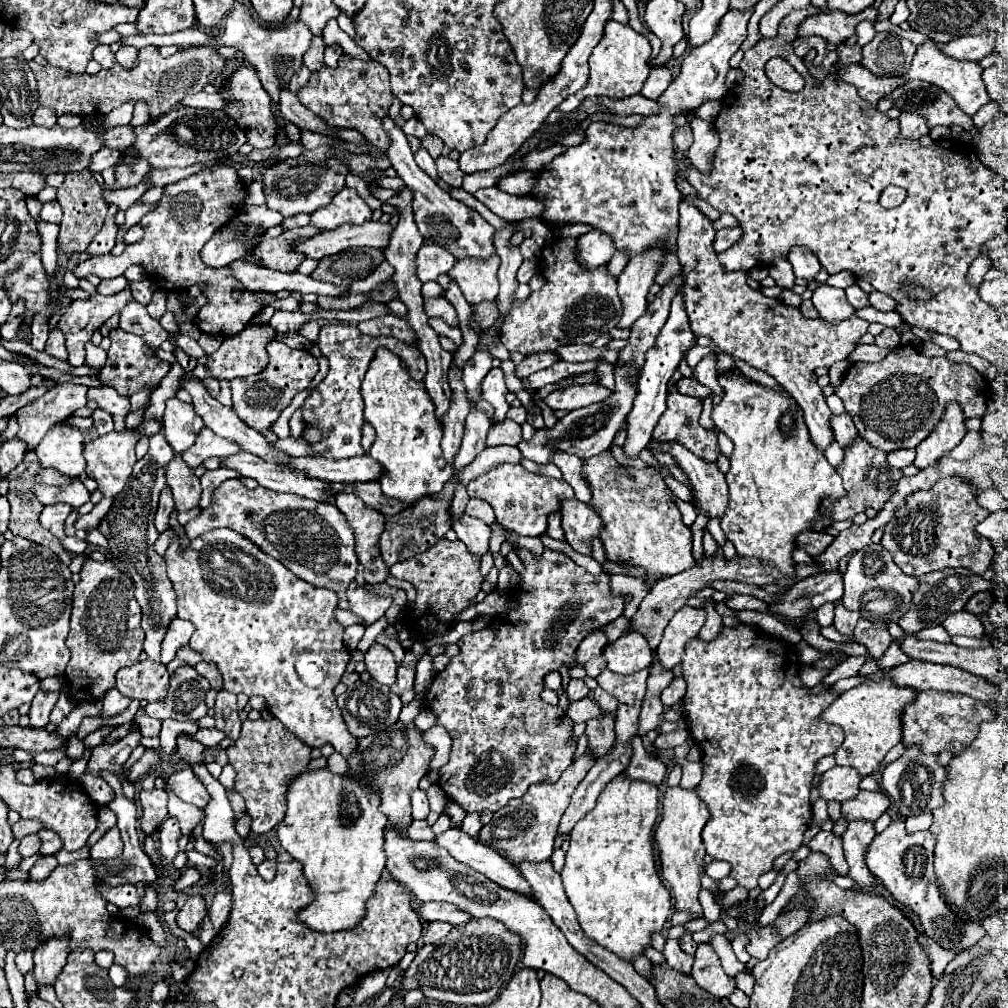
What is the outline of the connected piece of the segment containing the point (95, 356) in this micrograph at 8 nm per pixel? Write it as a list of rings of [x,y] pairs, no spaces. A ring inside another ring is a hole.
[[[88,342],[86,346],[86,364],[100,370],[106,364],[106,352],[100,346],[94,346]]]

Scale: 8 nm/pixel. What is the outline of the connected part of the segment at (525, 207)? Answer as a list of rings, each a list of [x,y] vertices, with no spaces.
[[[482,188],[472,194],[484,206],[488,206],[496,216],[504,220],[524,220],[524,218],[540,218],[544,208],[536,198],[518,198],[502,192],[500,188]]]

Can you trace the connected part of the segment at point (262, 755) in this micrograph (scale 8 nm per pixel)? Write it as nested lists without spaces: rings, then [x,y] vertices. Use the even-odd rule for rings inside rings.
[[[246,720],[242,724],[240,738],[234,746],[226,748],[230,764],[236,770],[236,792],[246,802],[246,812],[252,816],[252,834],[270,832],[282,822],[286,812],[286,788],[288,782],[304,772],[310,762],[310,746],[290,734],[282,722],[272,720]]]

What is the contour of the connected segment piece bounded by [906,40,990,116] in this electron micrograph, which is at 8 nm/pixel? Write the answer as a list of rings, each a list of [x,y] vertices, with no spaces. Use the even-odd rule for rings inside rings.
[[[926,40],[924,44],[918,46],[916,56],[914,56],[912,66],[910,66],[910,70],[908,70],[906,76],[910,80],[924,80],[928,84],[934,84],[934,86],[946,90],[950,96],[954,96],[954,100],[958,102],[958,106],[966,114],[974,116],[978,112],[978,108],[984,106],[990,100],[990,96],[986,92],[986,86],[982,82],[982,70],[984,68],[978,62],[960,62],[960,60],[954,60],[954,58],[946,56],[936,42]]]

